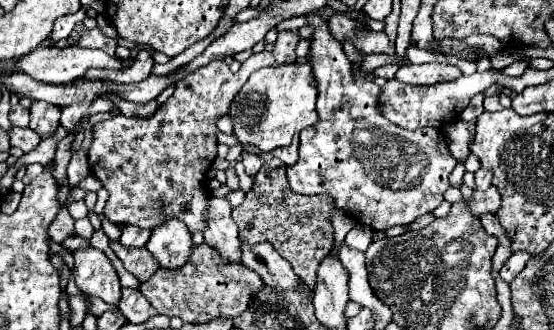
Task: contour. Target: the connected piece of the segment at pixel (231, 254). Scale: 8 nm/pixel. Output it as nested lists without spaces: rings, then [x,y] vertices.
[[[211,197],[211,207],[207,211],[207,223],[209,223],[209,227],[203,233],[205,243],[213,245],[213,249],[217,249],[217,253],[221,253],[221,261],[229,261],[231,265],[239,263],[241,261],[241,241],[237,237],[237,225],[231,219],[231,205],[227,199]]]

